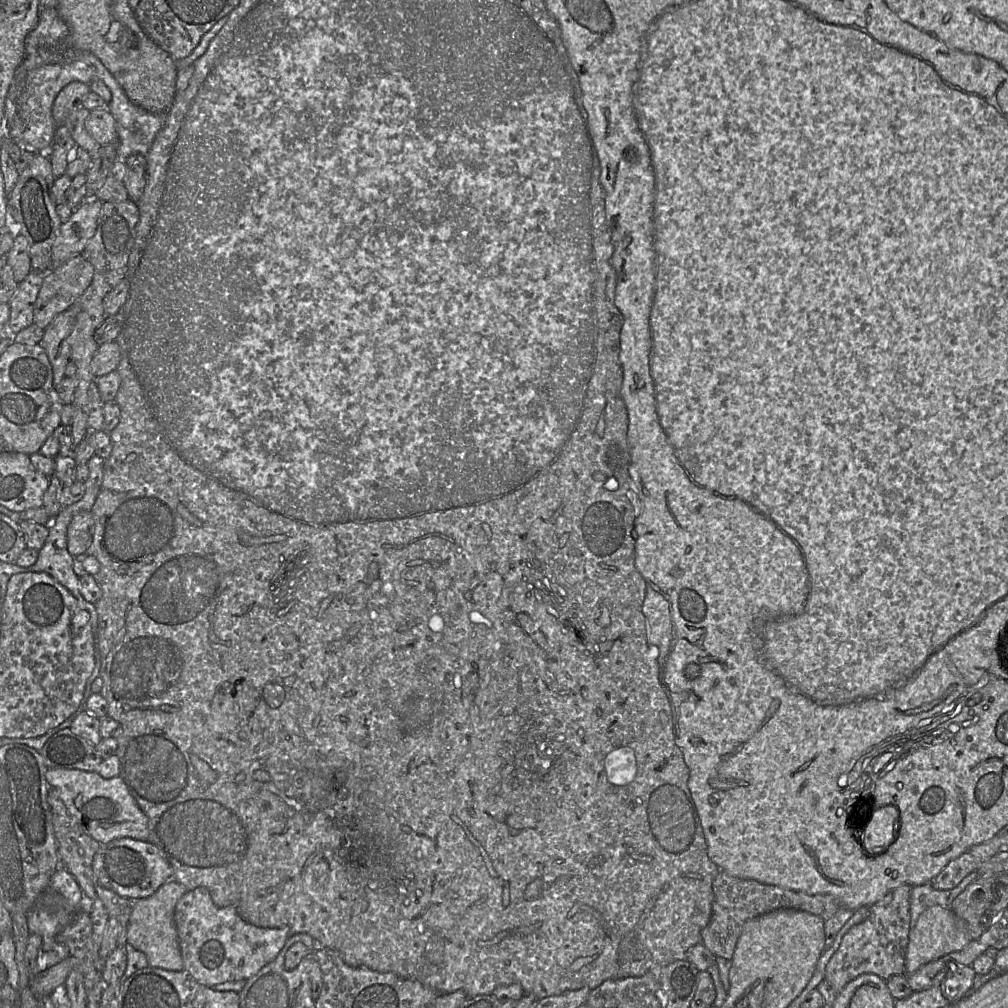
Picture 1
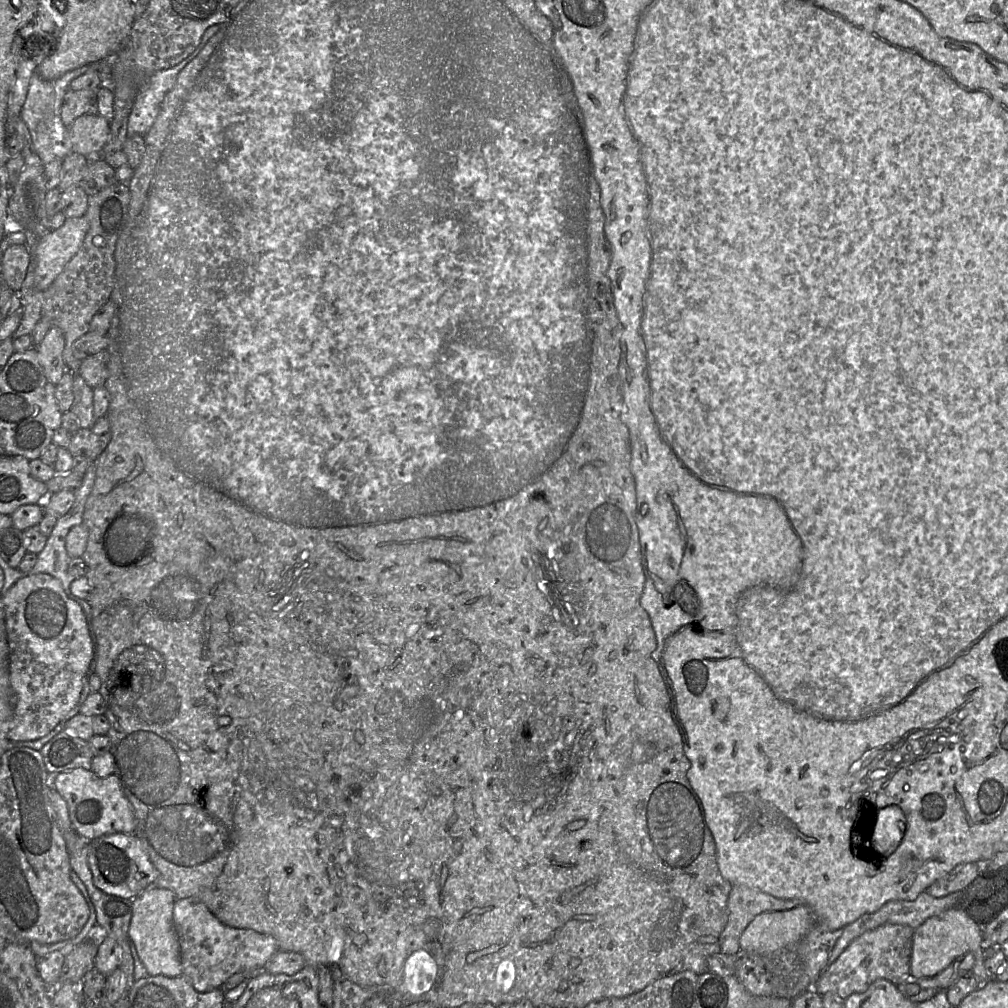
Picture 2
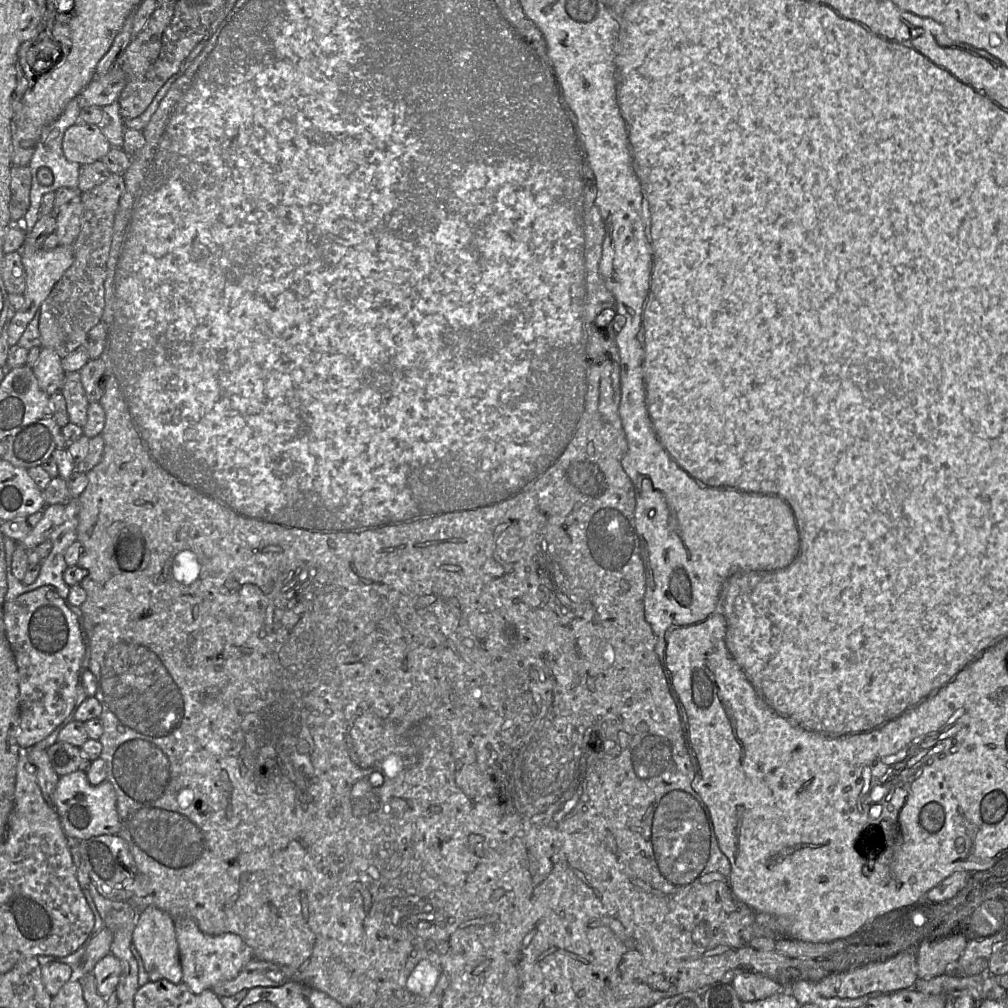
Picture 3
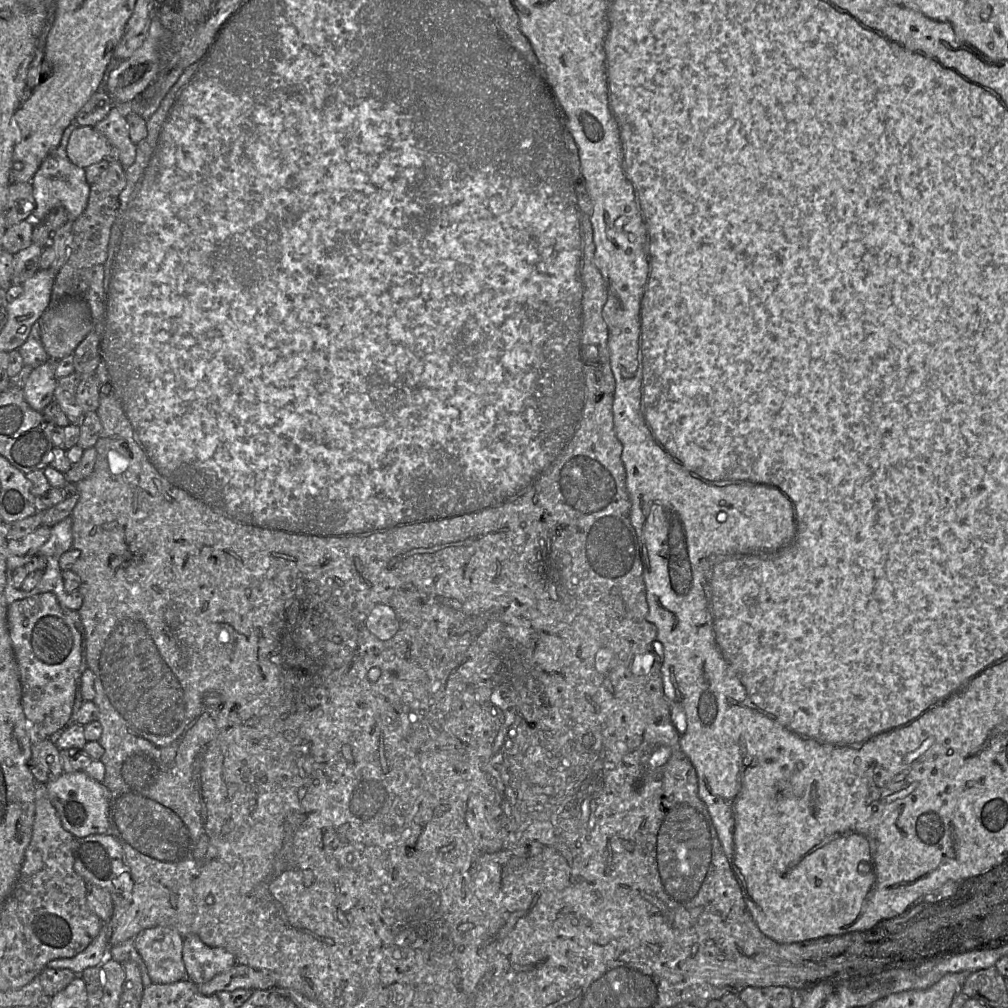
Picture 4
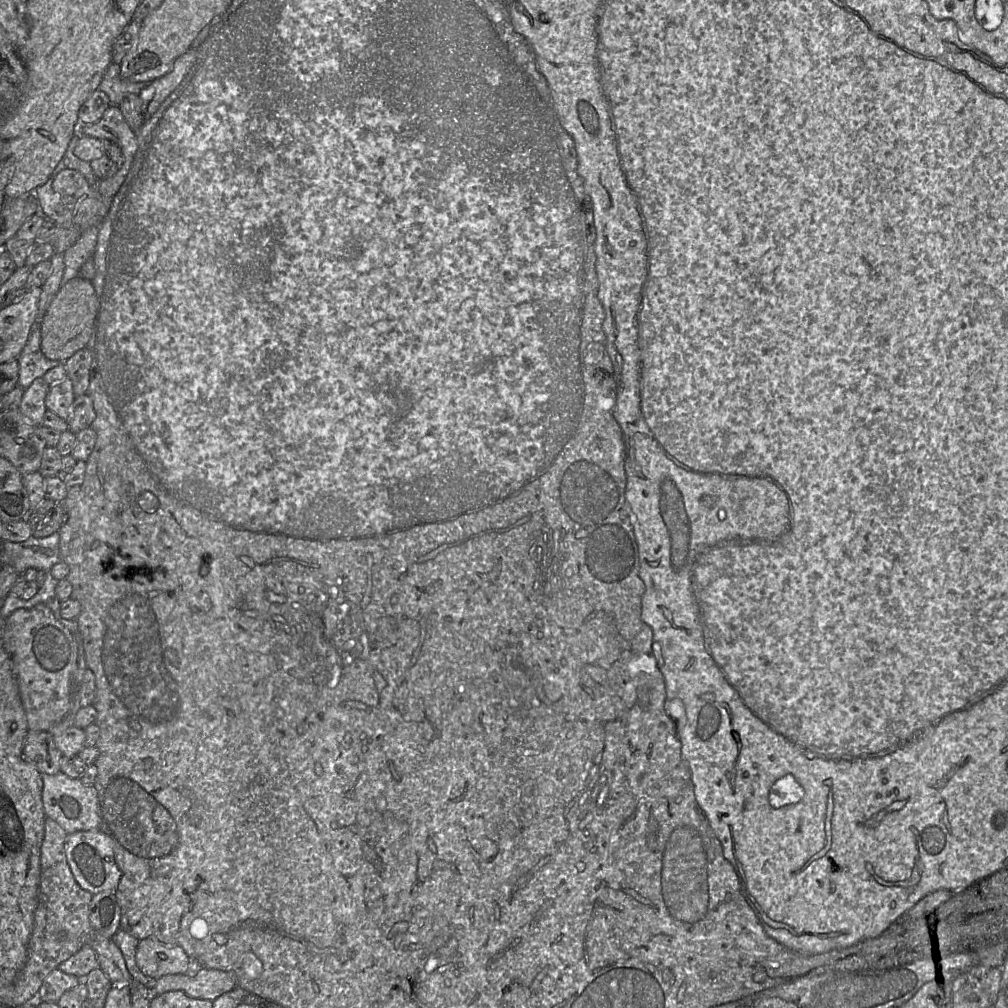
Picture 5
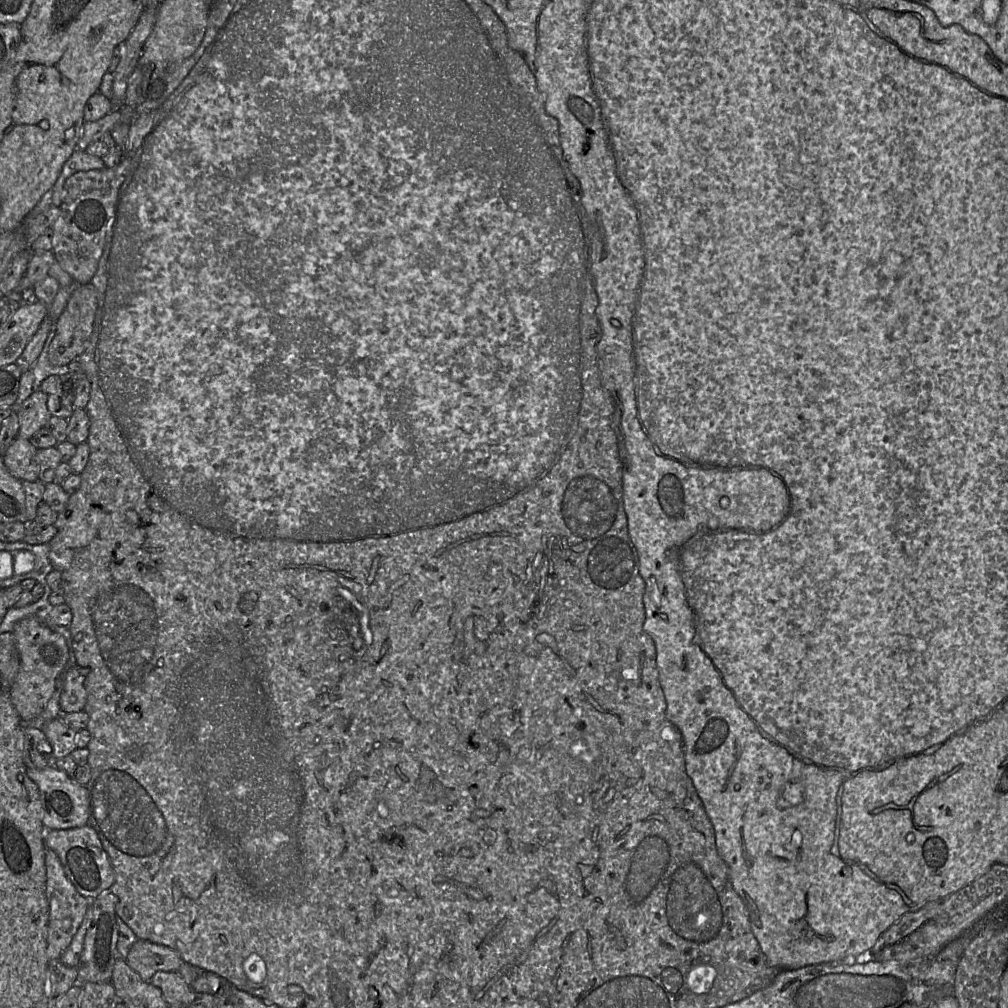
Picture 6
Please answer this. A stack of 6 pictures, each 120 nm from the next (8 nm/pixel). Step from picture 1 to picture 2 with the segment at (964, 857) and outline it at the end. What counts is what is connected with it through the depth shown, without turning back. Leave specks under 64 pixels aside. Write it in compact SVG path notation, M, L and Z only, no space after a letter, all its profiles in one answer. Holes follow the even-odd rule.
M980 863L959 864L937 879L925 891L933 897L944 897L954 892L963 891L981 874L982 864Z

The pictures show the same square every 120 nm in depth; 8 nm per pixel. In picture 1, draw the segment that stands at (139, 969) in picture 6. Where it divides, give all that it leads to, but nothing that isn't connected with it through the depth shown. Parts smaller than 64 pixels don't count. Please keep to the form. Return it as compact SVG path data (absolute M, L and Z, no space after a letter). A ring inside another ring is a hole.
M169 880L154 894L135 901L128 924L127 942L143 952L149 966L169 971L184 970L177 930L174 924L174 911L178 901L187 889L175 880Z

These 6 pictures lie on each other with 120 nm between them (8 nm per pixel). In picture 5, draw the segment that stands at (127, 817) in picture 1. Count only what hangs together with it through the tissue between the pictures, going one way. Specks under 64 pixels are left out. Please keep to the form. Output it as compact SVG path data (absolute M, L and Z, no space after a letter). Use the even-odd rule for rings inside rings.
M59 771L56 774L41 774L42 805L46 818L54 820L67 834L100 830L99 798L93 785L85 785L78 778L71 778Z

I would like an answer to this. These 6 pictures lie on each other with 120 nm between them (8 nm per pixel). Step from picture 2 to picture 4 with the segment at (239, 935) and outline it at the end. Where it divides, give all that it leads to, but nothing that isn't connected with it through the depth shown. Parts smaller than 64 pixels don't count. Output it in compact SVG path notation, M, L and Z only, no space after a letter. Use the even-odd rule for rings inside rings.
M197 936L183 938L183 962L186 979L204 984L236 964L233 954L221 947L209 947Z

